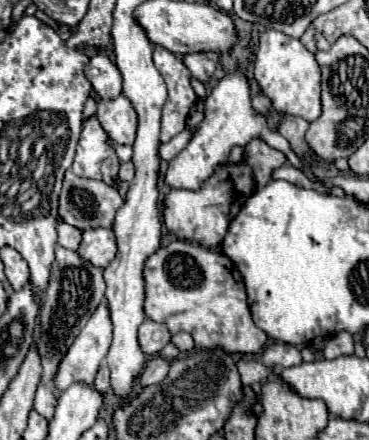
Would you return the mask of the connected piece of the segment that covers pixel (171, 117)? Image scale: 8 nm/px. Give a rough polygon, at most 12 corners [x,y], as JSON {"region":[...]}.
{"region":[[154,46],[154,66],[164,76],[168,100],[160,142],[184,130],[198,96],[178,56]]}

